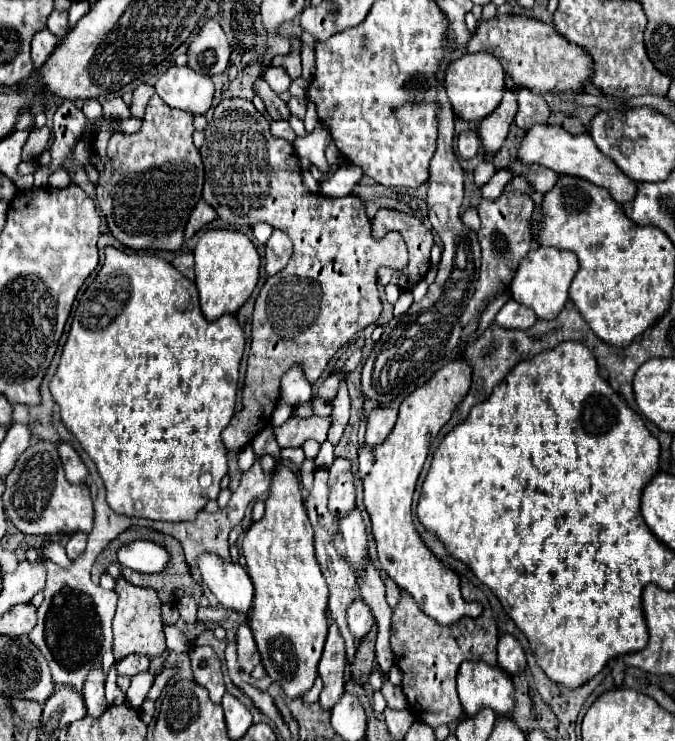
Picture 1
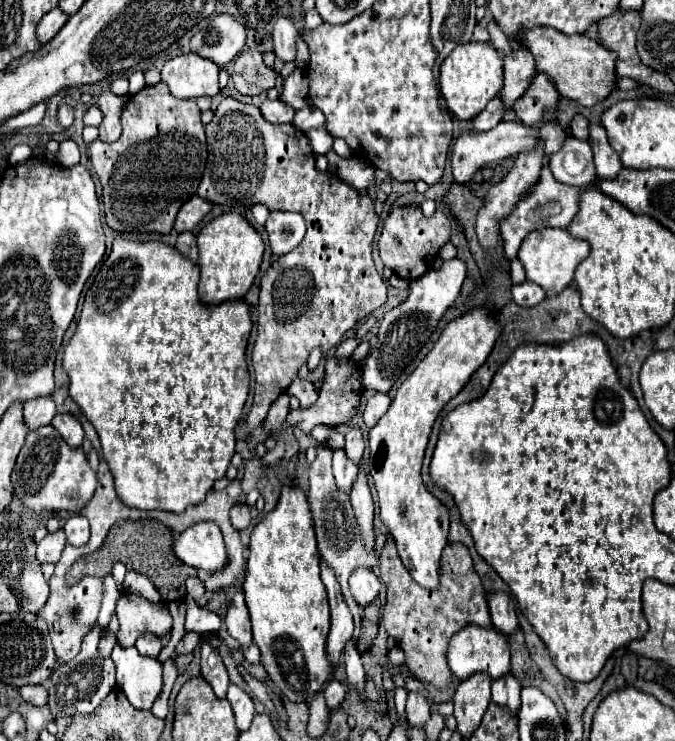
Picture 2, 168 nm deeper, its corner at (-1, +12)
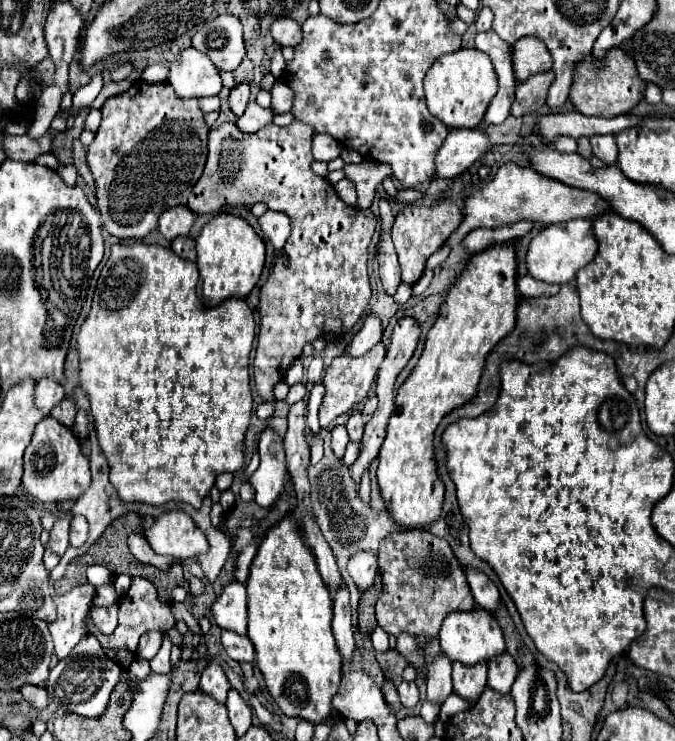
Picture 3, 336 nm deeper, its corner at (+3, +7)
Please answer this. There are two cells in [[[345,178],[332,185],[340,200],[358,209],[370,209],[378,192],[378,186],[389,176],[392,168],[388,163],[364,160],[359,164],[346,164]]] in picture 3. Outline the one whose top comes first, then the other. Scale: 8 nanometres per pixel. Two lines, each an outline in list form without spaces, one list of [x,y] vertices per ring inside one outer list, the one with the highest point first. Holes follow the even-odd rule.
[[[364,160],[359,164],[346,164],[343,172],[345,178],[354,182],[357,194],[357,208],[370,209],[378,192],[378,186],[389,176],[392,168],[388,163]]]
[[[341,179],[341,181],[332,185],[332,188],[335,188],[340,200],[347,203],[347,205],[351,205],[351,207],[357,205],[356,187],[354,182],[350,181],[350,179]]]

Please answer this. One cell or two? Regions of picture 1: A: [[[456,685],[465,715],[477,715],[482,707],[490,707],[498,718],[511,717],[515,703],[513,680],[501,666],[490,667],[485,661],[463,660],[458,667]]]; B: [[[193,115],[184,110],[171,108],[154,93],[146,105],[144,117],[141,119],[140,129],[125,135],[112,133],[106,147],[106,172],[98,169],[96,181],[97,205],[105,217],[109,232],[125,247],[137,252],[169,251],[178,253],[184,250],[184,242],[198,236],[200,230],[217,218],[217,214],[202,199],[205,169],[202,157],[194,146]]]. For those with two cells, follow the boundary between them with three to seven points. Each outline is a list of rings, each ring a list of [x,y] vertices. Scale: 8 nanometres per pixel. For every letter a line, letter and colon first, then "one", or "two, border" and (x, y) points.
A: one
B: two, border (201, 198), (192, 208), (185, 223), (183, 231), (185, 239)

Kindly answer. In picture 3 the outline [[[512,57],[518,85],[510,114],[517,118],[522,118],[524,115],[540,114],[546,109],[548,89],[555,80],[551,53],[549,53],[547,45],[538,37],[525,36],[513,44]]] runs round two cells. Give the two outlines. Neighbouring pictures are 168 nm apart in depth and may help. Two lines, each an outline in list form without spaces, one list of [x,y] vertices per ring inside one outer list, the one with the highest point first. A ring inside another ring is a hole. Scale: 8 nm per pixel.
[[[525,36],[513,44],[512,57],[517,82],[523,82],[533,74],[552,70],[553,58],[547,45],[535,36]]]
[[[549,70],[518,82],[510,114],[522,118],[524,115],[535,115],[545,111],[548,89],[554,80],[555,73]]]

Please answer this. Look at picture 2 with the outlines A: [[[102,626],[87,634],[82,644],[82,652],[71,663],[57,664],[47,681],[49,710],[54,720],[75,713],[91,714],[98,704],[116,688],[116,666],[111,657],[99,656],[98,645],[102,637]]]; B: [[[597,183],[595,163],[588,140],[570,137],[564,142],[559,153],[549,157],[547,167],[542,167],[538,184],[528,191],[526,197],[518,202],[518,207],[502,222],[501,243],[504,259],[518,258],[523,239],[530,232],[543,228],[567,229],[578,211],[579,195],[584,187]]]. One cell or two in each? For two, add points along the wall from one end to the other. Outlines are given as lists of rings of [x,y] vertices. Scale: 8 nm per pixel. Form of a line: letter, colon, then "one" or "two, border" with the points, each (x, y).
A: one
B: two, border (548, 166), (550, 172), (558, 180), (581, 188)

